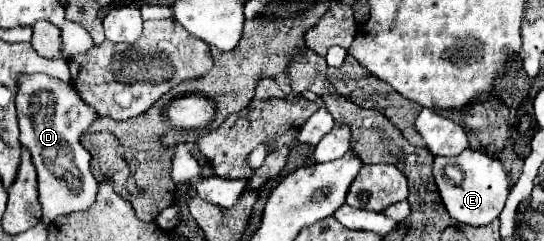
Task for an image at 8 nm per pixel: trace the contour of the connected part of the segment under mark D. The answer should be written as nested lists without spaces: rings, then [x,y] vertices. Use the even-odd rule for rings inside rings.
[[[32,74],[18,78],[16,110],[20,124],[20,144],[30,152],[38,172],[38,190],[44,224],[56,216],[82,212],[94,204],[96,178],[90,172],[90,152],[80,144],[80,136],[98,120],[96,110],[88,106],[76,90],[58,78]]]

